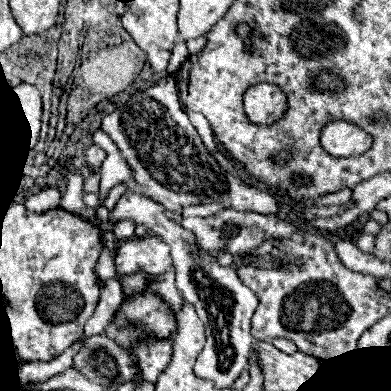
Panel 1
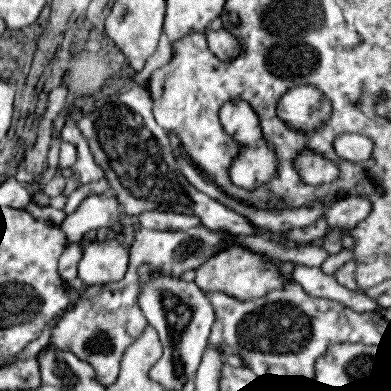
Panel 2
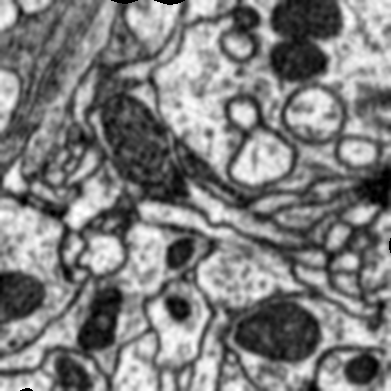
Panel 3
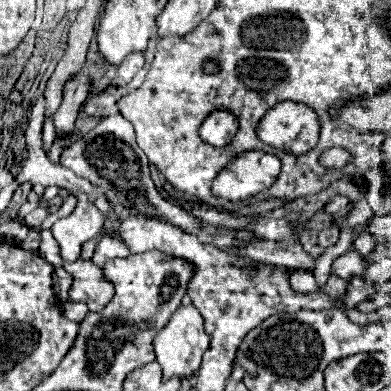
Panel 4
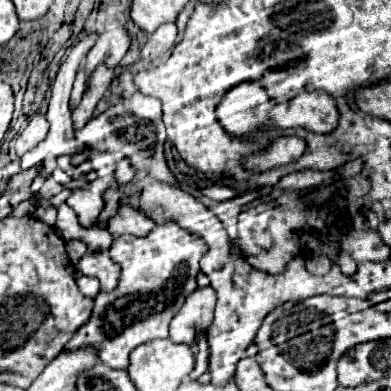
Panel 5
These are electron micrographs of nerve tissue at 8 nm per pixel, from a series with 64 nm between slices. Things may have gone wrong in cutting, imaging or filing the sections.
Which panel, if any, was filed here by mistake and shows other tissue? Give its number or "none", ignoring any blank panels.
none

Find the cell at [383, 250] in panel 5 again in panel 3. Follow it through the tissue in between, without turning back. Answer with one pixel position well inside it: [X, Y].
[349, 261]

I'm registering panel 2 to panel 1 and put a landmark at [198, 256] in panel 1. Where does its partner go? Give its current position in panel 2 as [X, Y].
[157, 267]

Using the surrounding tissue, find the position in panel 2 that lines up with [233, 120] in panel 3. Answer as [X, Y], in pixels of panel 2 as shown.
[226, 122]

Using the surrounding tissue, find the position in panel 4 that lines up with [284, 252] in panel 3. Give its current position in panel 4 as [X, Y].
[274, 266]

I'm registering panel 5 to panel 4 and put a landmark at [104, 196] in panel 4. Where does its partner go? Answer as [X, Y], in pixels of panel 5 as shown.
[122, 170]

